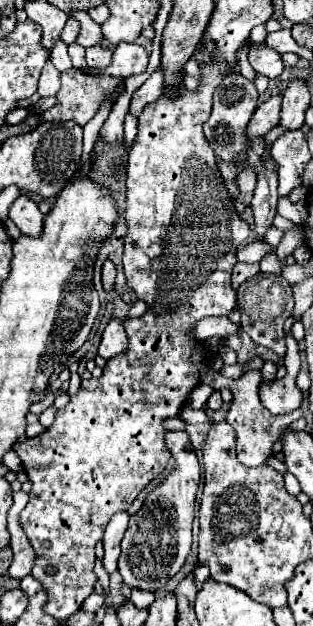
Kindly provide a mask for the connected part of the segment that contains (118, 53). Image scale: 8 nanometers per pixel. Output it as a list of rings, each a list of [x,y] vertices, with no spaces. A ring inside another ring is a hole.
[[[117,44],[113,50],[113,60],[105,69],[87,67],[84,72],[87,74],[108,74],[117,78],[127,78],[131,74],[139,74],[147,68],[149,54],[143,46],[137,44]]]

